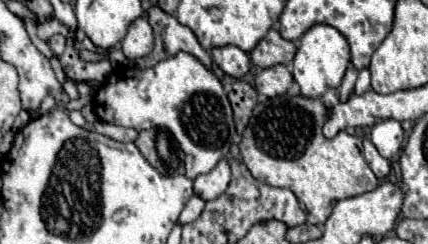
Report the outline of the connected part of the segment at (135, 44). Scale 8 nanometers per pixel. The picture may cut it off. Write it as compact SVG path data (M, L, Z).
M137 18L129 30L123 44L123 54L129 60L137 60L147 56L153 50L153 30L145 18Z

